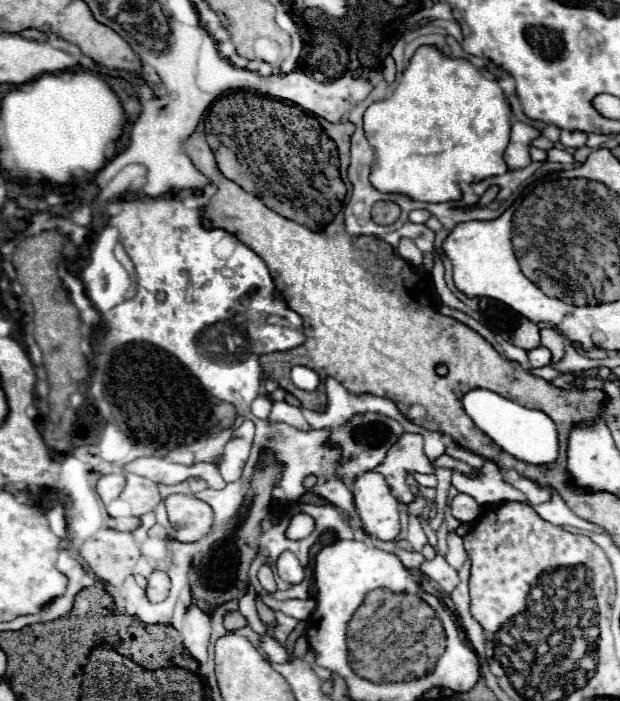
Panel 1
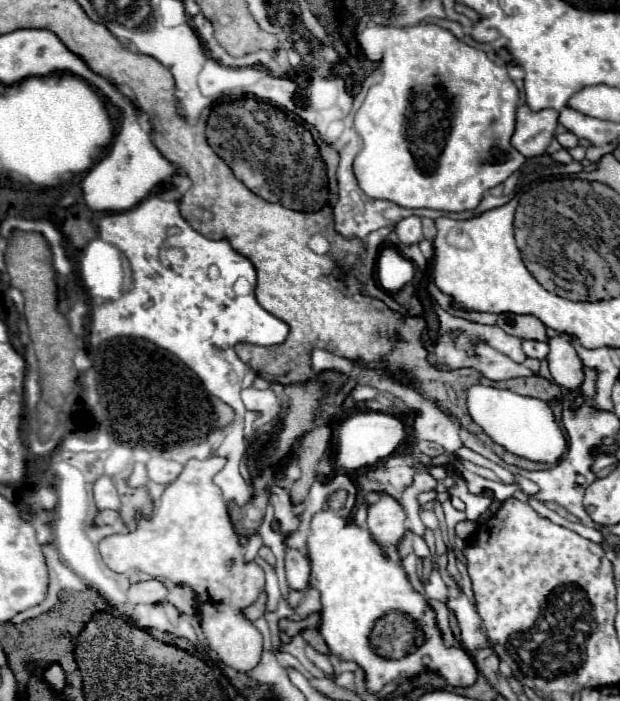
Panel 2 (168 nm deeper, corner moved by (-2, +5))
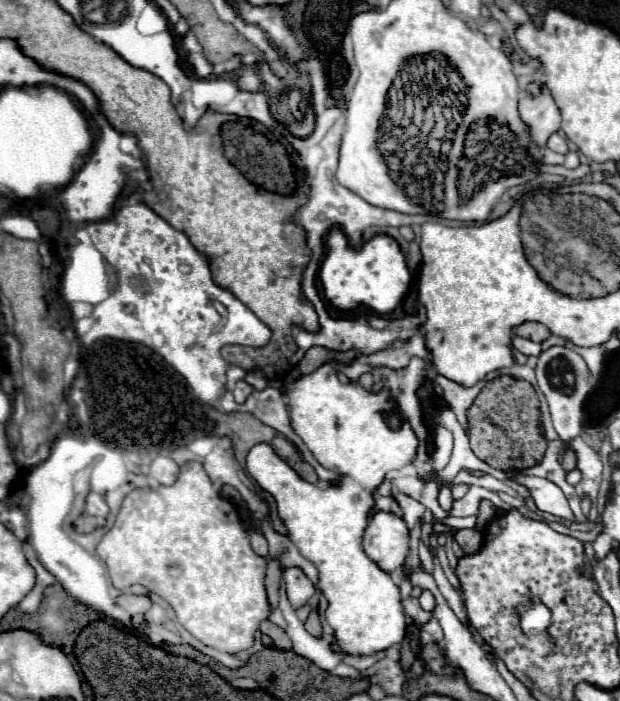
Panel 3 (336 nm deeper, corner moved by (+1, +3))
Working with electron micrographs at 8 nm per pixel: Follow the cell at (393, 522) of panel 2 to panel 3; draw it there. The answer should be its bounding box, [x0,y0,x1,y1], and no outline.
[364,512,408,572]

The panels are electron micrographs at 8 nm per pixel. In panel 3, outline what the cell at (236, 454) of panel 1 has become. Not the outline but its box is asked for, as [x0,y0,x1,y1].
[96,462,270,652]

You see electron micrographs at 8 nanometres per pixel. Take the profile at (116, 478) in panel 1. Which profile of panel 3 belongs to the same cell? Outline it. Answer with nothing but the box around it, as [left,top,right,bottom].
[86,492,110,518]

